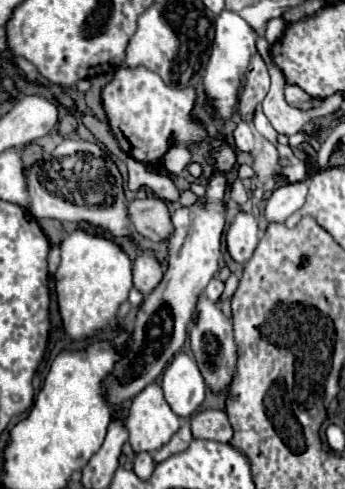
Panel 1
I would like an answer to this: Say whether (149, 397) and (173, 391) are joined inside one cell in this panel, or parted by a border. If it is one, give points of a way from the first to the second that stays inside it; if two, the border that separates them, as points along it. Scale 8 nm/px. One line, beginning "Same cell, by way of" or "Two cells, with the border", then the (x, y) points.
Two cells, with the border (159, 382), (162, 387), (163, 395), (166, 399), (166, 402), (168, 402), (170, 408), (179, 417), (181, 417), (183, 421)

